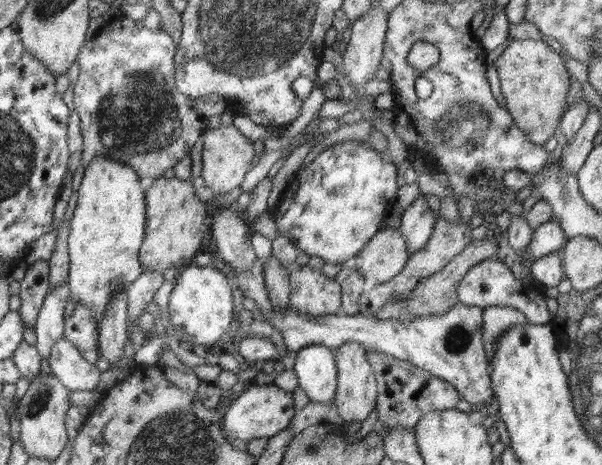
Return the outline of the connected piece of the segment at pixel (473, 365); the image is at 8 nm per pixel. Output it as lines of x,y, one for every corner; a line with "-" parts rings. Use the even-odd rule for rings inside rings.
256,261
247,271
239,271
236,267
232,267
232,270
243,296
259,307
264,320
270,323
270,326
281,332
288,350
297,352
302,347
321,344
328,347
335,356
335,350
343,344
358,343
366,351
376,351
405,360
439,376
452,384
462,398
472,405
493,399
492,369
480,333
480,326
483,326
483,309
480,307
458,301
442,316
430,314
405,320
377,320
373,315
360,314
305,315
294,306
285,311
275,309
267,295
263,265
260,261

